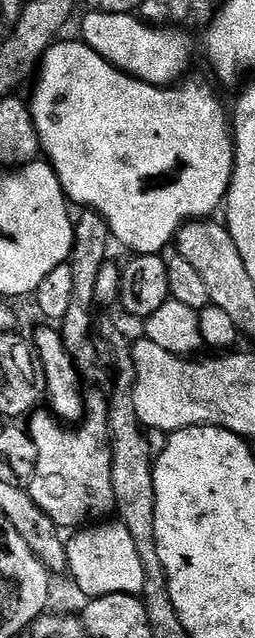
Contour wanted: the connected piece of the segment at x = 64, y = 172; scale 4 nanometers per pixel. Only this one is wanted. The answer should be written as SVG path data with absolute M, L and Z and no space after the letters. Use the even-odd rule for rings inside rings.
M59 40L53 46L47 48L42 56L40 65L36 70L38 83L34 86L34 95L28 98L30 115L34 121L34 127L38 133L38 144L45 161L56 172L56 176L62 185L67 199L75 207L95 210L104 216L110 233L115 243L134 250L135 255L139 254L162 254L165 246L175 241L178 237L178 229L191 220L206 220L211 217L214 209L221 207L226 201L226 193L232 180L234 171L234 139L232 137L232 126L228 121L228 110L222 107L218 94L202 78L190 78L179 81L177 84L168 86L153 86L142 82L131 74L125 74L118 70L104 56L100 56L91 46L87 46L81 40L65 42Z

